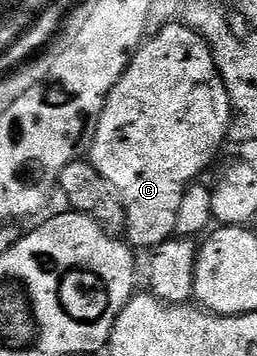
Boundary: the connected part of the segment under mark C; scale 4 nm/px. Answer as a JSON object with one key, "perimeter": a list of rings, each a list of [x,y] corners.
{"perimeter":[[[182,22],[166,23],[158,31],[161,32],[150,34],[134,51],[128,69],[105,99],[105,108],[87,151],[88,162],[99,169],[116,198],[117,195],[121,198],[126,215],[123,235],[137,249],[155,249],[174,238],[183,193],[212,165],[213,158],[229,139],[229,124],[233,122],[233,106],[213,60],[210,40]]]}

